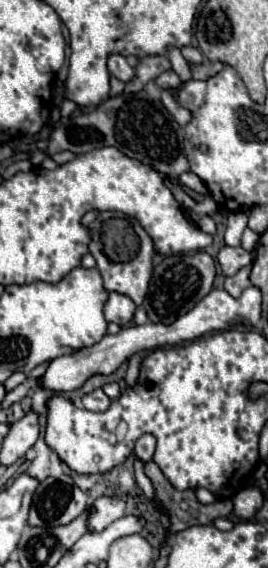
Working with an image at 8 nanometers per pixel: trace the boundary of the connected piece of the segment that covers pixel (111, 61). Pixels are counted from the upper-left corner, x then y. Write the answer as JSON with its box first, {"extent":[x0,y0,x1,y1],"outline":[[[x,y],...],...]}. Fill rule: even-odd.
{"extent":[106,54,132,82],"outline":[[[110,54],[106,64],[108,64],[110,74],[116,76],[116,78],[120,78],[122,82],[128,82],[128,80],[132,78],[132,66],[130,66],[130,62],[128,62],[124,56],[120,56],[120,54]]]}

